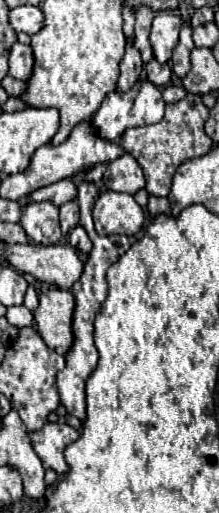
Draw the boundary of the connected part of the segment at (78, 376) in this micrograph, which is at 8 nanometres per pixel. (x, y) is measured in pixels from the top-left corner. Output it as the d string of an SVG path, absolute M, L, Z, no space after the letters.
M81 183L79 185L79 193L77 193L77 201L81 207L81 225L85 227L85 231L89 233L89 239L93 241L93 249L89 253L89 259L85 263L85 271L81 275L81 279L71 287L71 293L75 295L75 313L73 313L73 345L65 355L65 369L61 369L57 373L57 391L61 397L61 403L65 405L67 413L75 415L79 421L85 419L85 381L91 375L91 371L97 365L97 349L93 345L93 321L95 315L99 313L103 301L107 299L107 279L105 273L109 269L109 265L117 263L121 259L121 255L135 243L135 237L127 237L127 235L109 235L109 237L101 237L97 235L97 231L93 229L93 219L91 219L91 209L93 209L93 201L99 195L99 187L95 183Z

